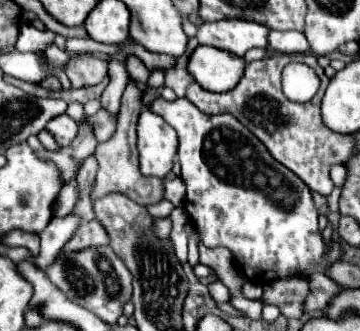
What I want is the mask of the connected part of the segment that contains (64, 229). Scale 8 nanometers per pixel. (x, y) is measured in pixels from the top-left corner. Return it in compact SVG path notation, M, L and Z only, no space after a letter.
M70 213L68 217L54 217L48 223L48 227L40 233L42 237L40 253L36 257L28 257L28 261L44 271L60 253L60 249L66 245L66 241L70 241L70 237L76 233L80 223L82 221L78 221L78 215L74 213Z

